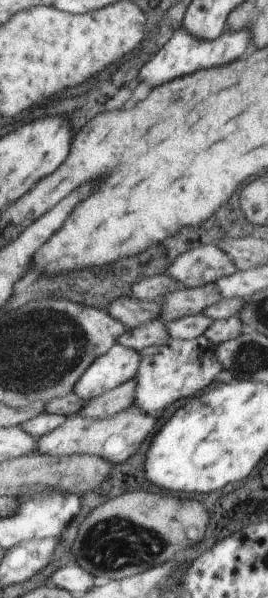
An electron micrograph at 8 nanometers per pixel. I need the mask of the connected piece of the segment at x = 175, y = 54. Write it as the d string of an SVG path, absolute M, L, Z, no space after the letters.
M177 27L172 38L168 43L164 44L154 57L147 60L138 74L138 79L146 83L153 90L162 84L170 83L179 77L196 73L197 71L205 71L215 66L223 66L223 64L231 64L235 60L243 60L245 50L249 46L250 31L239 31L229 33L227 30L214 41L200 41L192 34L189 34L183 27Z

